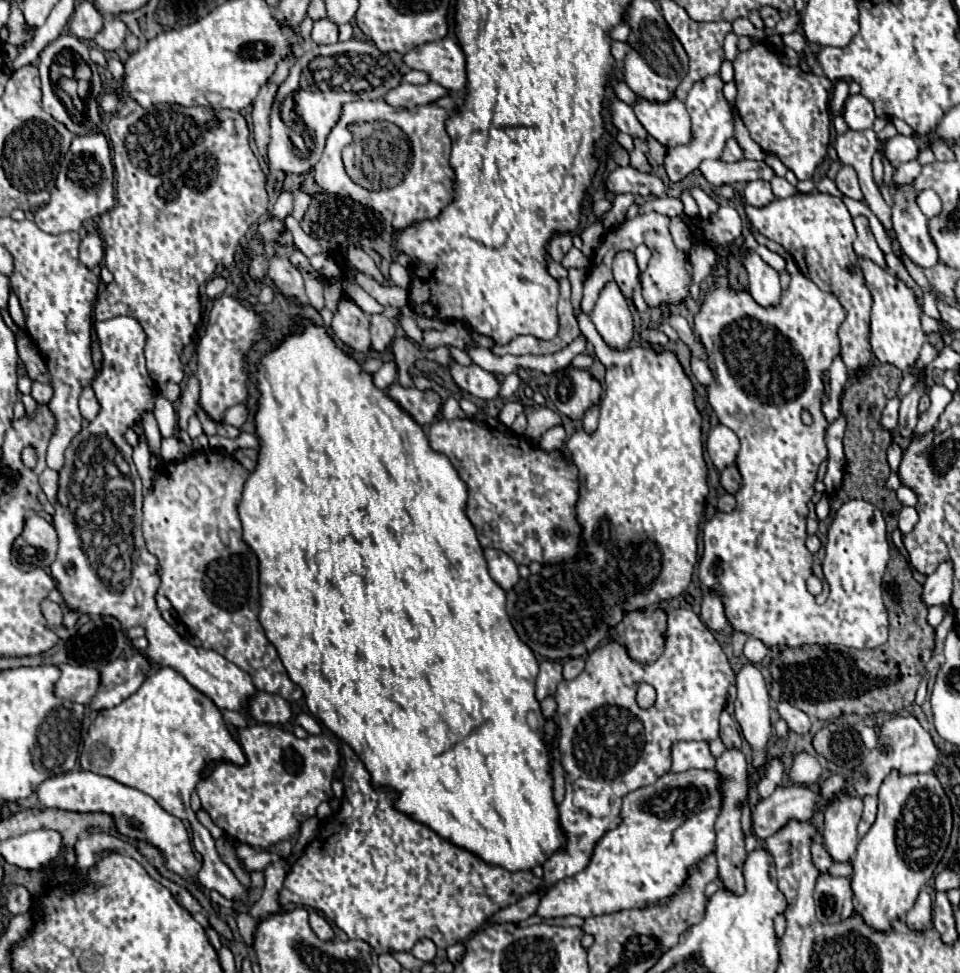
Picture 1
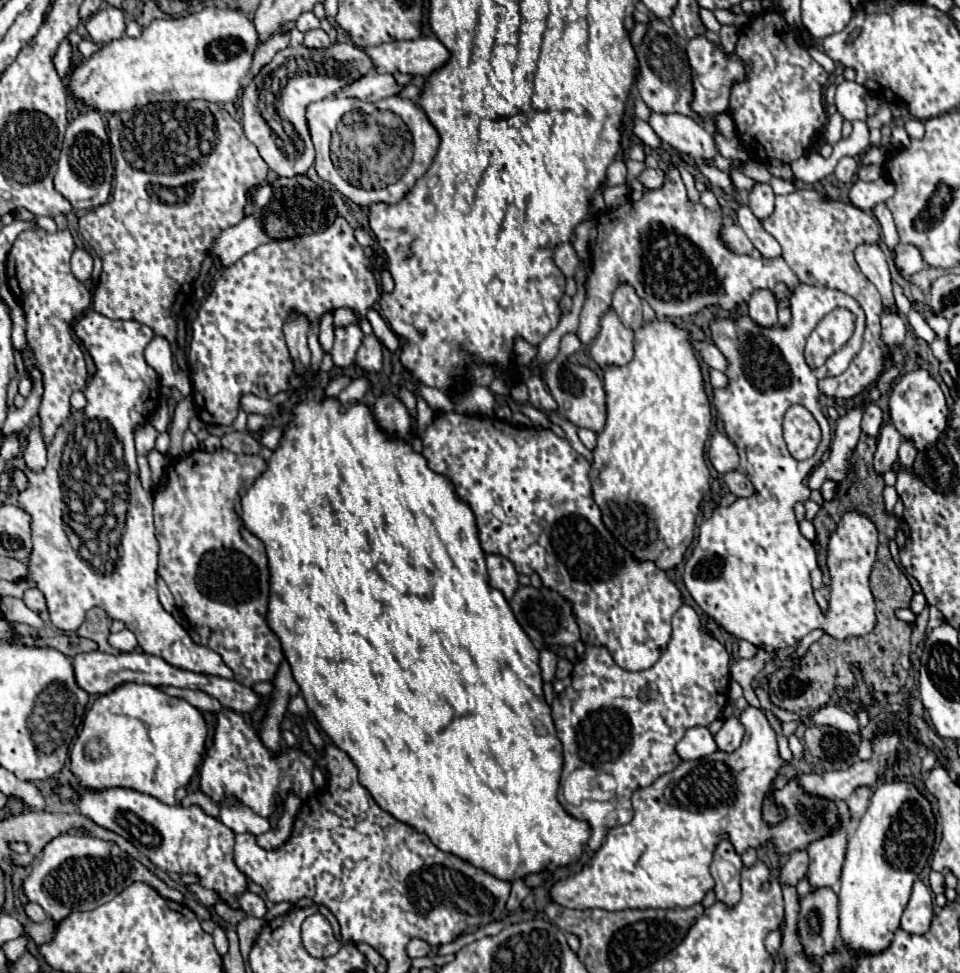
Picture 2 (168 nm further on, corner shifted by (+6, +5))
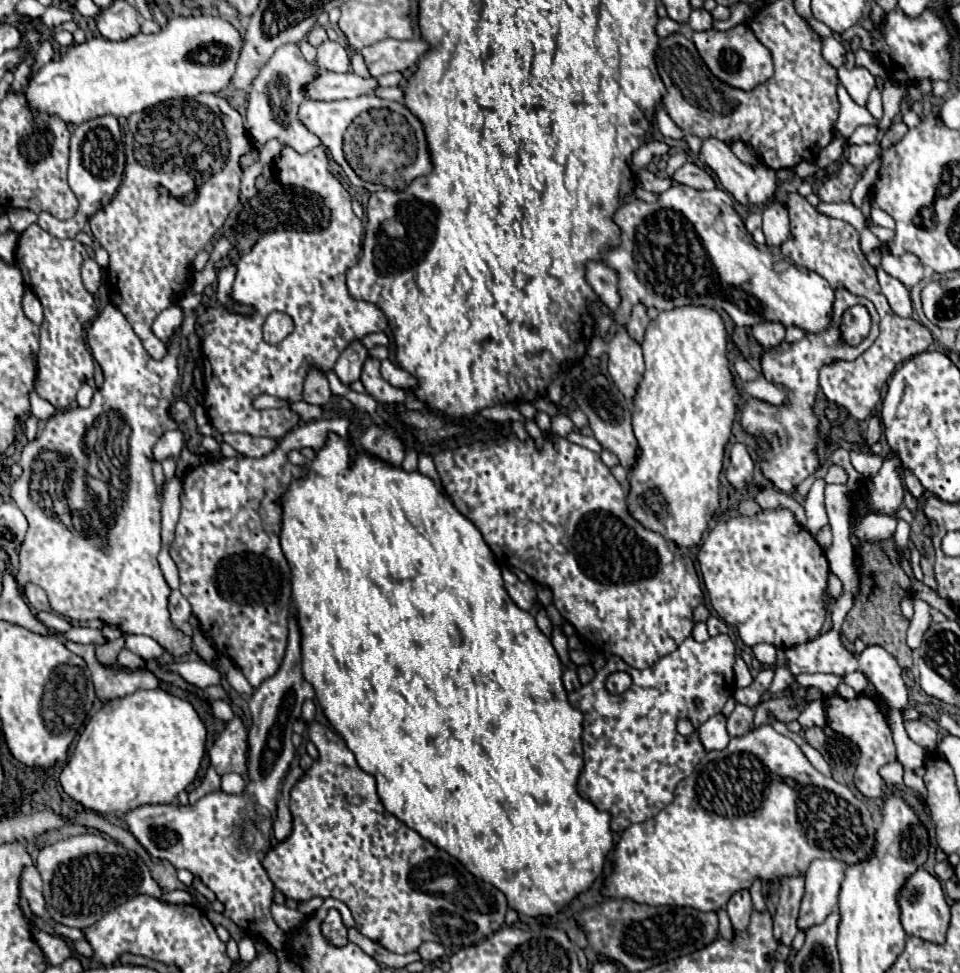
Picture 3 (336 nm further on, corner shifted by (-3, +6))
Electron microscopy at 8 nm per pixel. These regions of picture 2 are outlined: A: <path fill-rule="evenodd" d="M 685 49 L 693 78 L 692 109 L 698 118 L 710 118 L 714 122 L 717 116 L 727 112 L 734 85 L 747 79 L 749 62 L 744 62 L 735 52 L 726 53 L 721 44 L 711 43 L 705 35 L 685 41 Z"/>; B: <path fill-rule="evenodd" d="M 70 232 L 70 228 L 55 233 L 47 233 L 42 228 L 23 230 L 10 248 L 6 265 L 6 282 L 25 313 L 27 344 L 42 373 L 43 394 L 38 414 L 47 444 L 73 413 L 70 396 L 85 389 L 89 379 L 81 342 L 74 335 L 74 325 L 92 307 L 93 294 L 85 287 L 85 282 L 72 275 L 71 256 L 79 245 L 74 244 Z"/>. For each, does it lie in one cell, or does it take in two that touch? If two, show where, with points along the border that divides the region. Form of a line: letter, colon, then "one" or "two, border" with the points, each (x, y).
A: one
B: one

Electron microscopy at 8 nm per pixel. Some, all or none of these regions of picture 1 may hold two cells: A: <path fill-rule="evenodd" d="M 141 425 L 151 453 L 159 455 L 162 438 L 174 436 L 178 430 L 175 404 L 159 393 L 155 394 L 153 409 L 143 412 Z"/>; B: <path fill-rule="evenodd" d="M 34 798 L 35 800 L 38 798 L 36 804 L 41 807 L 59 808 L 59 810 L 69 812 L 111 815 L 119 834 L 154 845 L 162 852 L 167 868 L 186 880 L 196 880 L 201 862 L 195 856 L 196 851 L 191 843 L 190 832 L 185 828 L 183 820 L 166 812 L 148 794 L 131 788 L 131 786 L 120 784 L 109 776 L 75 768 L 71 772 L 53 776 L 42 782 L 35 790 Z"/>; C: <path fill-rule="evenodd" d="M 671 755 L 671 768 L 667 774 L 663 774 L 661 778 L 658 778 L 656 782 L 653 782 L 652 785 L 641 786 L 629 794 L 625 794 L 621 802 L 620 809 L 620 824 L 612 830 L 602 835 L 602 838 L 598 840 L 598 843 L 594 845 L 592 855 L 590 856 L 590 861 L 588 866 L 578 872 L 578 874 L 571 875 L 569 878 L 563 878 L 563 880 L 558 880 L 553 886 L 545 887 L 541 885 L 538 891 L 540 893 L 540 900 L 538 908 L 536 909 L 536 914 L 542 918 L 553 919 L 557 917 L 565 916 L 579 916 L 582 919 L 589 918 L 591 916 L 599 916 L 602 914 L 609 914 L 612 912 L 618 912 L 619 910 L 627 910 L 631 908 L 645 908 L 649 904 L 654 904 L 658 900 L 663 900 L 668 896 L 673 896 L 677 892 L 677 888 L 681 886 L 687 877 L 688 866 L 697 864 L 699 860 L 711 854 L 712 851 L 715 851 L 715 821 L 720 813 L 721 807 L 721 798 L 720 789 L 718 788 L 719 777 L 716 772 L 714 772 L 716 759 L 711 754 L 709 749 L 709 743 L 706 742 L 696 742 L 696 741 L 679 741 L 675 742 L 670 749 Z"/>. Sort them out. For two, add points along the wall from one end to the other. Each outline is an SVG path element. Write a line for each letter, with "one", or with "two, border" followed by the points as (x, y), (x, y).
A: two, border (152, 411), (160, 434), (163, 437)
B: one
C: two, border (712, 771), (690, 768), (679, 772), (669, 772)

